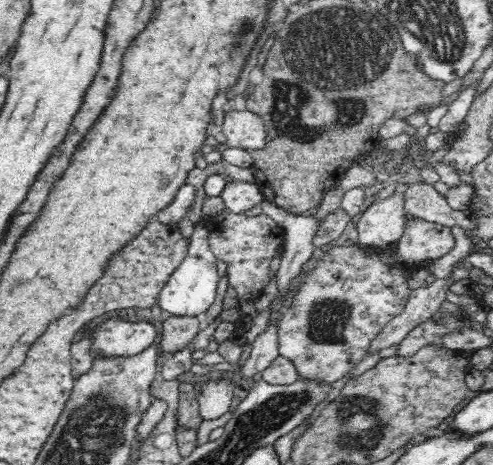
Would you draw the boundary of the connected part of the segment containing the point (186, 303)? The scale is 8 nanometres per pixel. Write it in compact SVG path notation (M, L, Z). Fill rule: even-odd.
M204 220L195 222L186 258L170 275L168 282L166 282L159 292L158 306L160 306L164 316L196 316L202 318L208 308L210 308L210 304L216 300L216 288L218 288L220 276L216 271L216 257L208 248L207 234L208 231Z

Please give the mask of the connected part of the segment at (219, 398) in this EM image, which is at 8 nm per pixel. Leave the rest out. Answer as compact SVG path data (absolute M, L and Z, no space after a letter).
M202 380L200 388L199 404L203 420L217 420L230 411L234 387L229 382Z

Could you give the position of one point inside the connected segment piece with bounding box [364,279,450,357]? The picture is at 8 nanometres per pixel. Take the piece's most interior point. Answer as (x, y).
(422, 303)

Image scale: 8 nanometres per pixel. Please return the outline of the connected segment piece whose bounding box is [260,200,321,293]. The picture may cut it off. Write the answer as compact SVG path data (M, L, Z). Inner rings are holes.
M268 200L260 205L263 212L275 220L283 231L285 242L277 270L277 284L278 289L285 293L289 282L303 270L304 264L312 264L319 253L312 239L320 229L320 217L314 213L295 215Z

